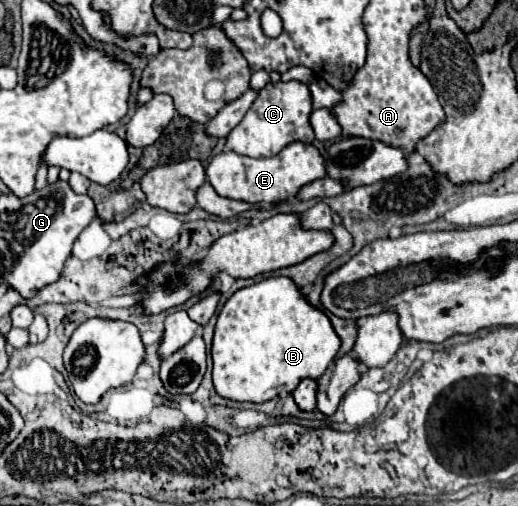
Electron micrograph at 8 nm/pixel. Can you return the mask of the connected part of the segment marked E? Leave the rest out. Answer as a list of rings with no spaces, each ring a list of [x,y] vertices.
[[[292,142],[272,158],[250,158],[236,152],[222,152],[210,160],[210,164],[206,166],[206,176],[214,190],[224,198],[242,200],[248,204],[276,204],[294,198],[302,186],[324,178],[326,172],[324,158],[316,146],[306,142]]]

